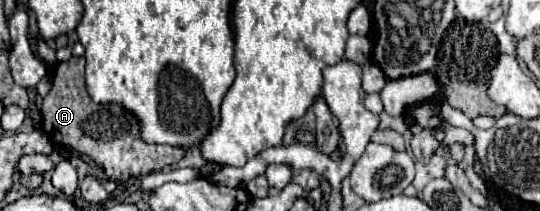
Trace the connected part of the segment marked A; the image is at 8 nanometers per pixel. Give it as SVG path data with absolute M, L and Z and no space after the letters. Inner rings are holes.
M72 56L68 62L58 64L52 88L46 94L40 112L42 130L50 136L50 140L56 140L58 144L74 148L82 156L92 158L96 168L100 168L104 172L104 178L108 180L128 180L128 176L146 176L154 170L162 170L164 166L176 164L184 156L182 148L142 142L136 118L120 106L102 106L92 102L84 86L84 58Z

